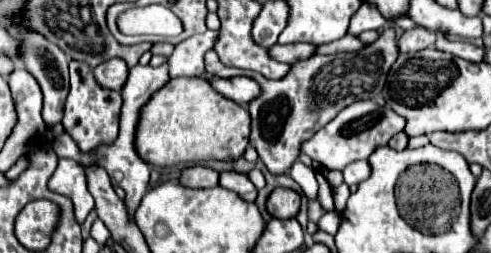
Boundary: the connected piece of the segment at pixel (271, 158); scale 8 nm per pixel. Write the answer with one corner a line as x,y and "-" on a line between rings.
385,27
379,39
361,51
337,53
337,55
313,55
301,63
293,63
289,73
277,81
265,79
261,73
225,67
215,51
205,55
205,69
215,77
245,75
259,83
261,95
249,101
251,113
251,147
257,149
261,161
271,173
285,173
299,157
301,141
309,139
313,131
319,131
329,119
333,119
343,107
359,99
375,99
387,79
391,65
399,55
399,45
393,27

